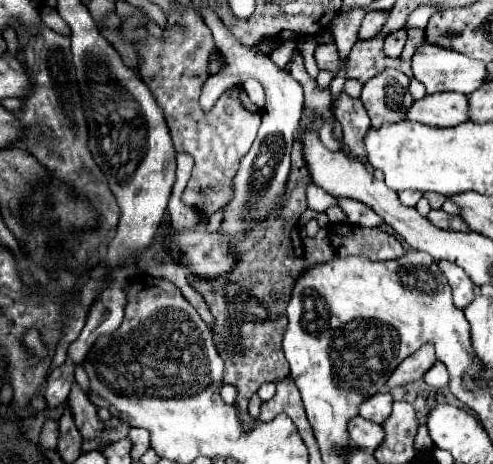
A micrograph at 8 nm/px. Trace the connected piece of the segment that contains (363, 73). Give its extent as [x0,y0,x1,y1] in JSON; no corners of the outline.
[345,33,413,85]

